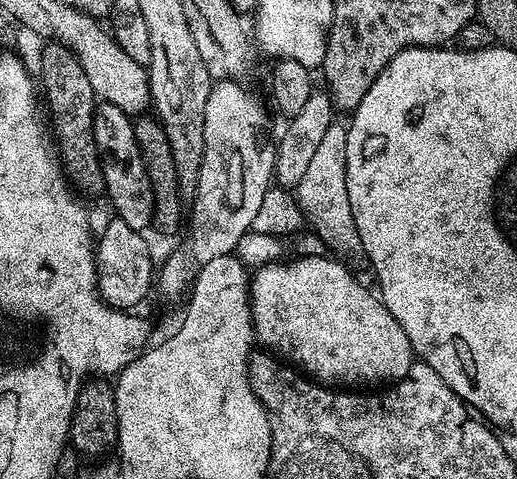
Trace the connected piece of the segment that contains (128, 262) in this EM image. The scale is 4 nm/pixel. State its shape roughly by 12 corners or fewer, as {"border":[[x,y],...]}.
{"border":[[116,217],[95,243],[97,292],[132,312],[155,287],[142,232]]}

